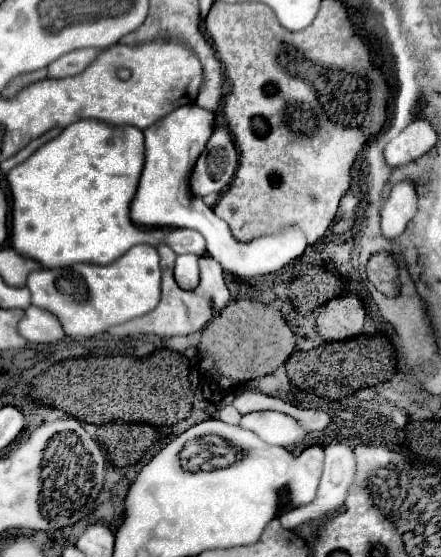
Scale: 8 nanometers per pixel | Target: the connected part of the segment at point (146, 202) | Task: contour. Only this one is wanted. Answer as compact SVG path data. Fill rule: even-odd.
M196 103L174 109L174 113L170 113L162 121L156 121L144 131L146 135L144 169L142 169L142 177L138 183L138 191L130 203L130 219L136 225L146 225L146 227L170 227L172 225L172 215L170 215L172 199L186 203L190 197L190 193L172 197L172 183L176 181L182 183L188 179L188 173L192 171L196 159L206 147L212 131L214 131L214 113L198 107Z

